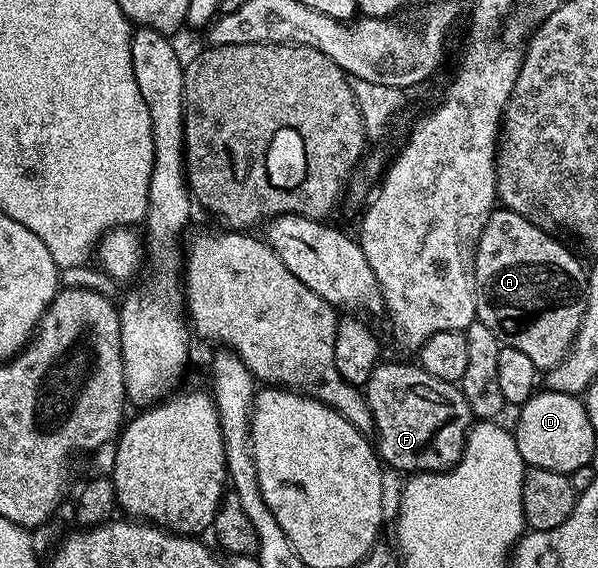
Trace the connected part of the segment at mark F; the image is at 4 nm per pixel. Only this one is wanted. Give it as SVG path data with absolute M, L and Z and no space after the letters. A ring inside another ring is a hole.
M377 362L374 373L366 384L366 411L370 423L376 426L374 446L383 462L389 468L403 473L419 473L421 471L447 471L464 455L464 442L472 429L474 416L466 397L459 386L446 381L438 381L438 377L426 373L415 362L384 363Z

